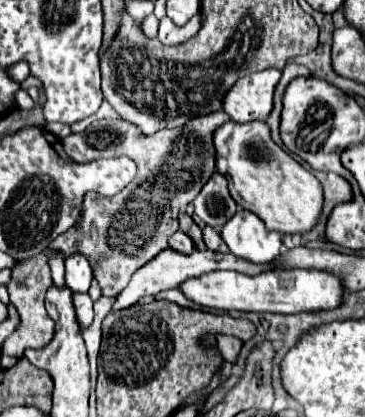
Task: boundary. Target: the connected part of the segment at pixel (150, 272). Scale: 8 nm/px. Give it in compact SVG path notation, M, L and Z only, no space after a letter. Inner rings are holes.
M171 247L163 249L157 257L153 257L151 261L147 261L147 265L143 265L139 271L133 273L129 285L123 289L123 293L119 293L113 309L125 309L125 307L131 307L135 305L141 297L145 295L157 295L159 291L165 291L165 289L175 289L179 287L181 281L185 281L187 277L199 277L207 271L217 271L217 269L235 269L235 271L241 271L241 273L247 273L247 275L257 275L261 271L267 271L271 269L271 265L255 265L251 261L245 261L245 259L237 259L233 257L231 253L211 253L209 249L205 249L205 253L191 253L191 255L185 255L185 253L175 253Z

